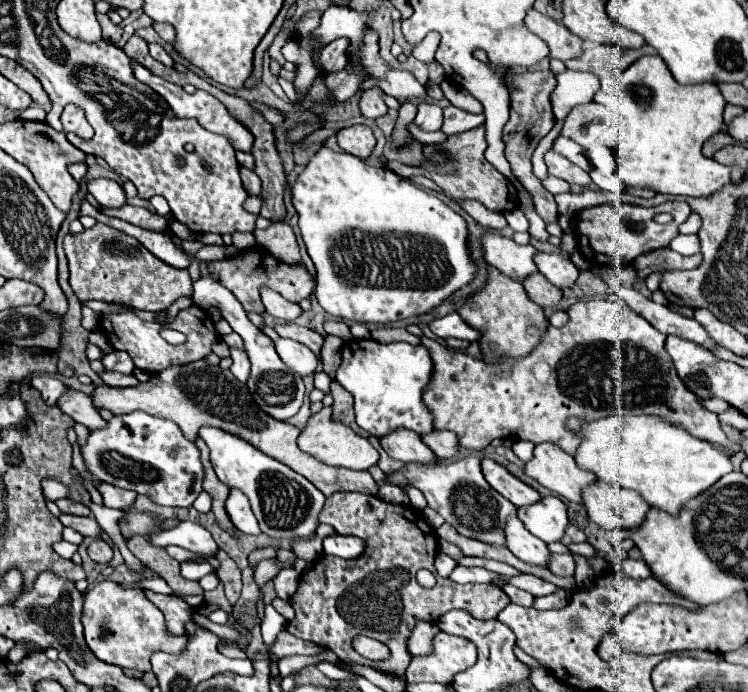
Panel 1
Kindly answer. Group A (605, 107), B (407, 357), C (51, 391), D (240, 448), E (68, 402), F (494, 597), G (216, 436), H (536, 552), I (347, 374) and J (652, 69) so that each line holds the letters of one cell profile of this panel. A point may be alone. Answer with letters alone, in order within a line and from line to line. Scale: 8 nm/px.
A J
B I
C
D G
E
F
H

